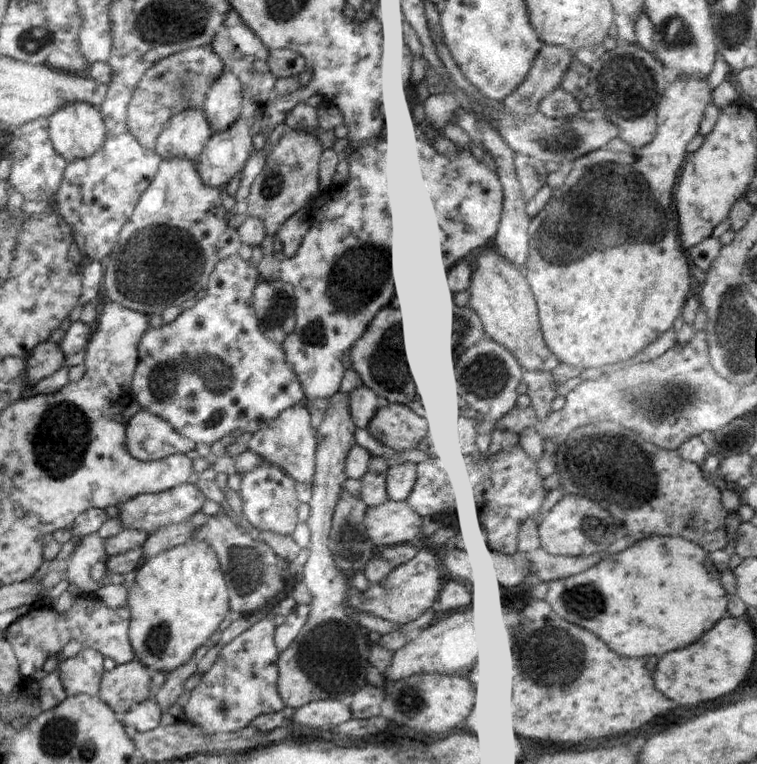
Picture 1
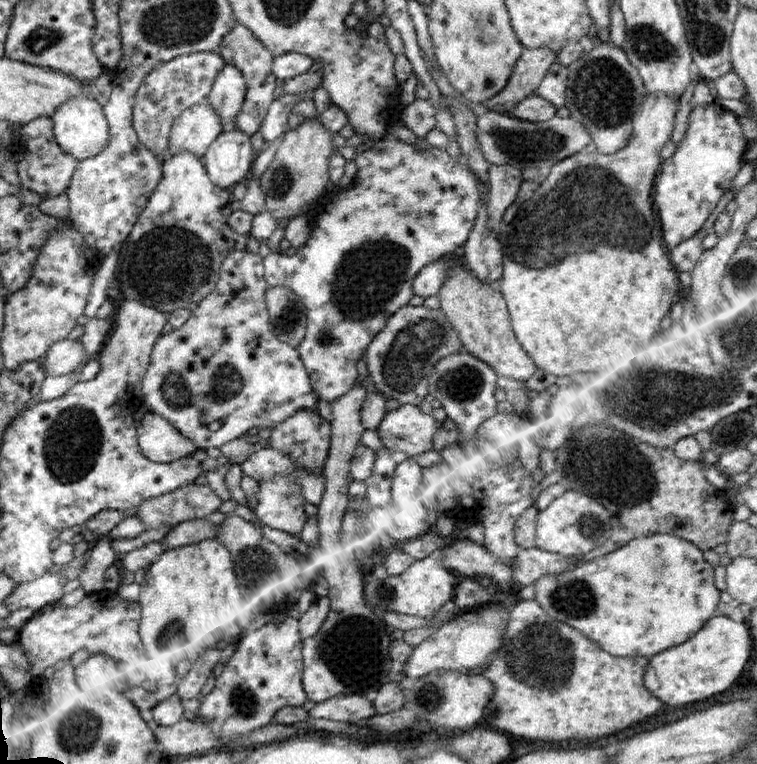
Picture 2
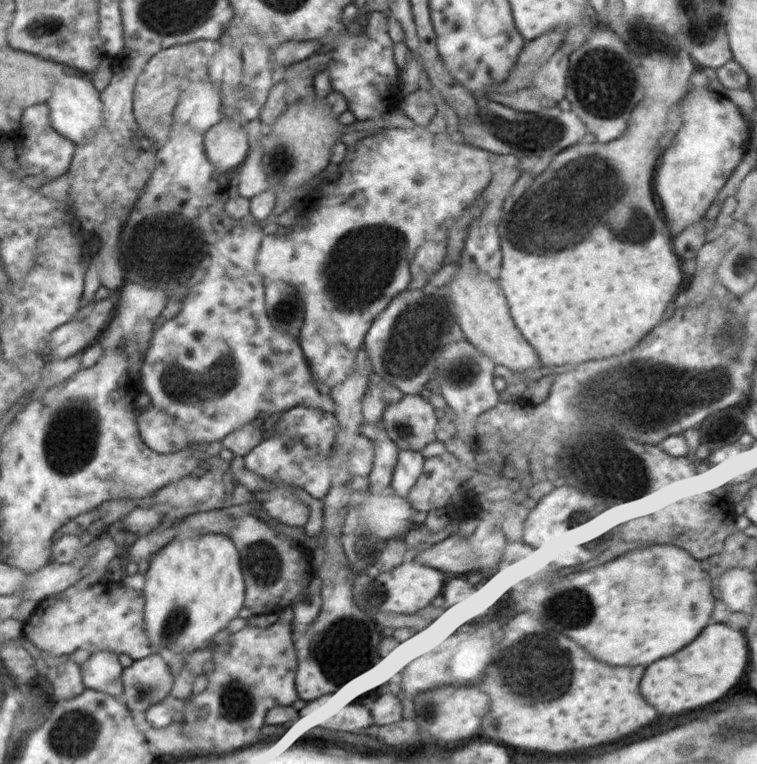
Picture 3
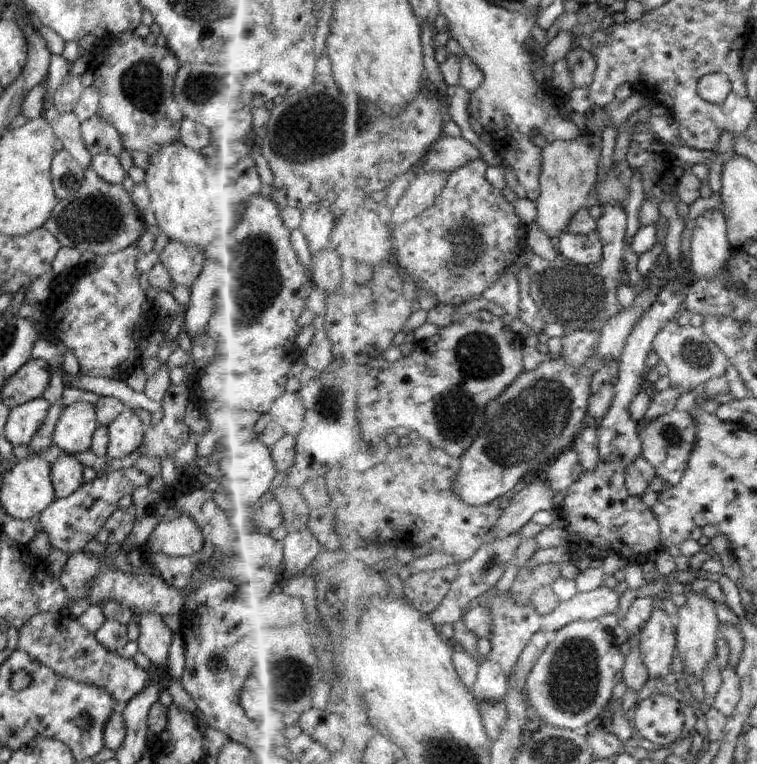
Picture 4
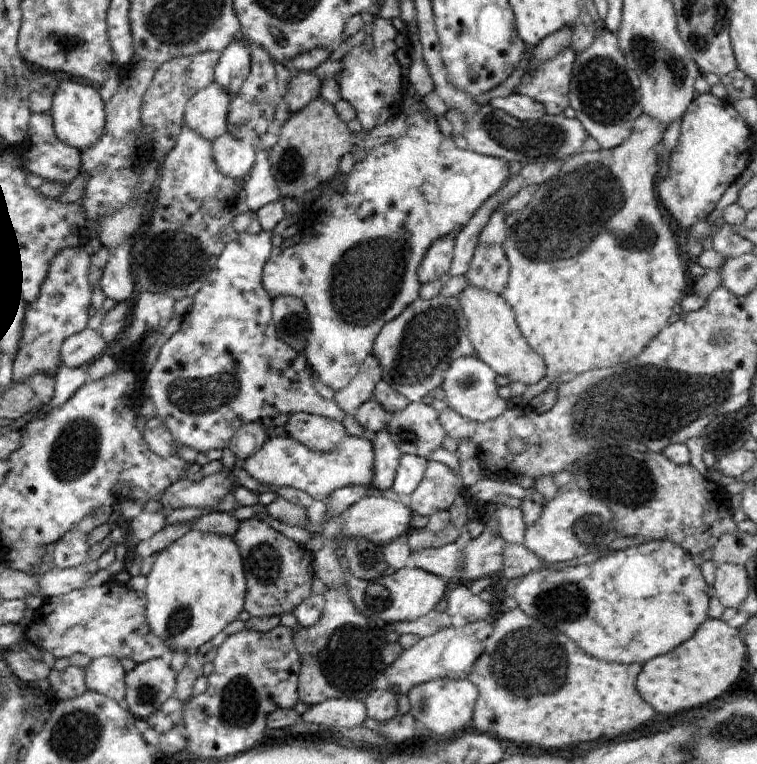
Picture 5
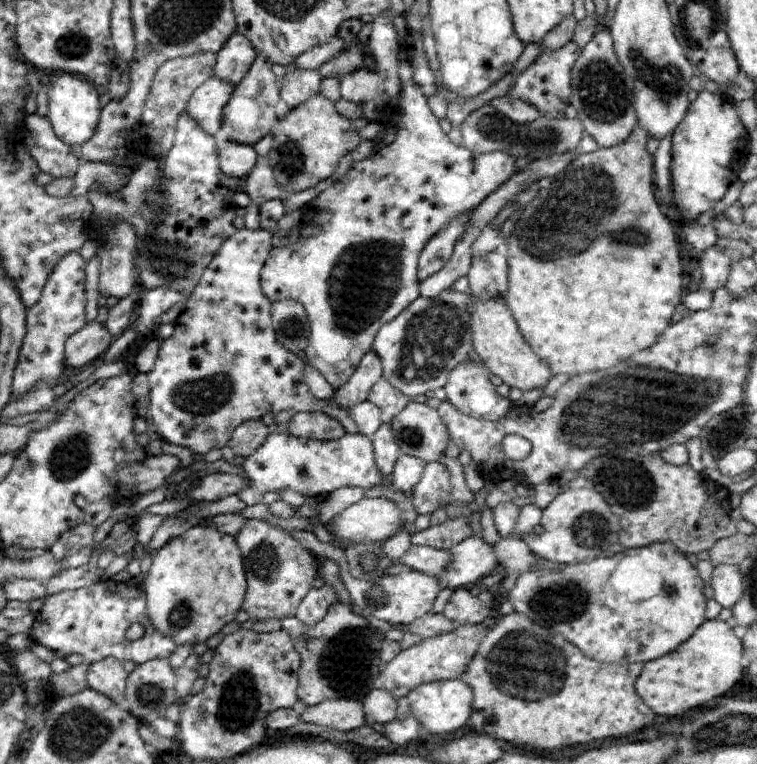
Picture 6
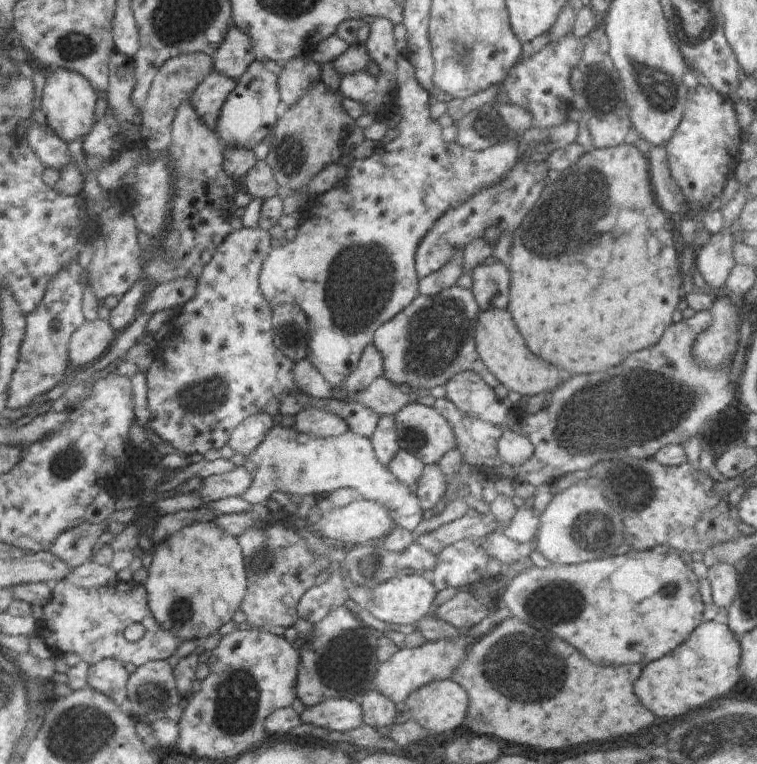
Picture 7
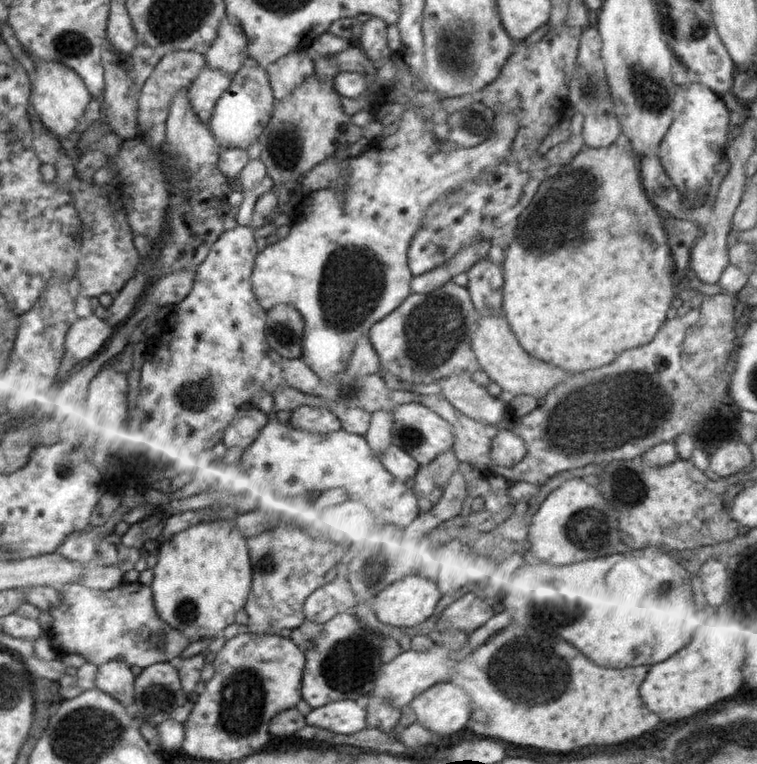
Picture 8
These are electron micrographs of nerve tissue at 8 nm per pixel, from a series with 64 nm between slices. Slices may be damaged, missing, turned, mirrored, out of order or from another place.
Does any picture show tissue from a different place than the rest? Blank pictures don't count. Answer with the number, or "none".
4

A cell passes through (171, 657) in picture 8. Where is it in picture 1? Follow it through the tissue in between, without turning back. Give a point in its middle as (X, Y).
(41, 633)

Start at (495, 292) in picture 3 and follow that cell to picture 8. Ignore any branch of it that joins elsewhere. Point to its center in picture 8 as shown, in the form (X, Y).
(497, 352)

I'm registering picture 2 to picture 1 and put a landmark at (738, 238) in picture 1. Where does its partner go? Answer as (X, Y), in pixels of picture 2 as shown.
(720, 243)

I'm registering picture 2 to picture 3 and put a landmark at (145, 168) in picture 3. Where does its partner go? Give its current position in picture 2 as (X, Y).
(146, 182)

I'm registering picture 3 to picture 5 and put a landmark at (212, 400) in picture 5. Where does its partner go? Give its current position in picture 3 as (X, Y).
(207, 393)

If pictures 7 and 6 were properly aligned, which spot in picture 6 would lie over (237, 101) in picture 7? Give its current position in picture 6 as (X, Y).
(237, 101)

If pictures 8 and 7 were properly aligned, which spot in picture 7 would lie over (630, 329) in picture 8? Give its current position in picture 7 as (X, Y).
(636, 331)

